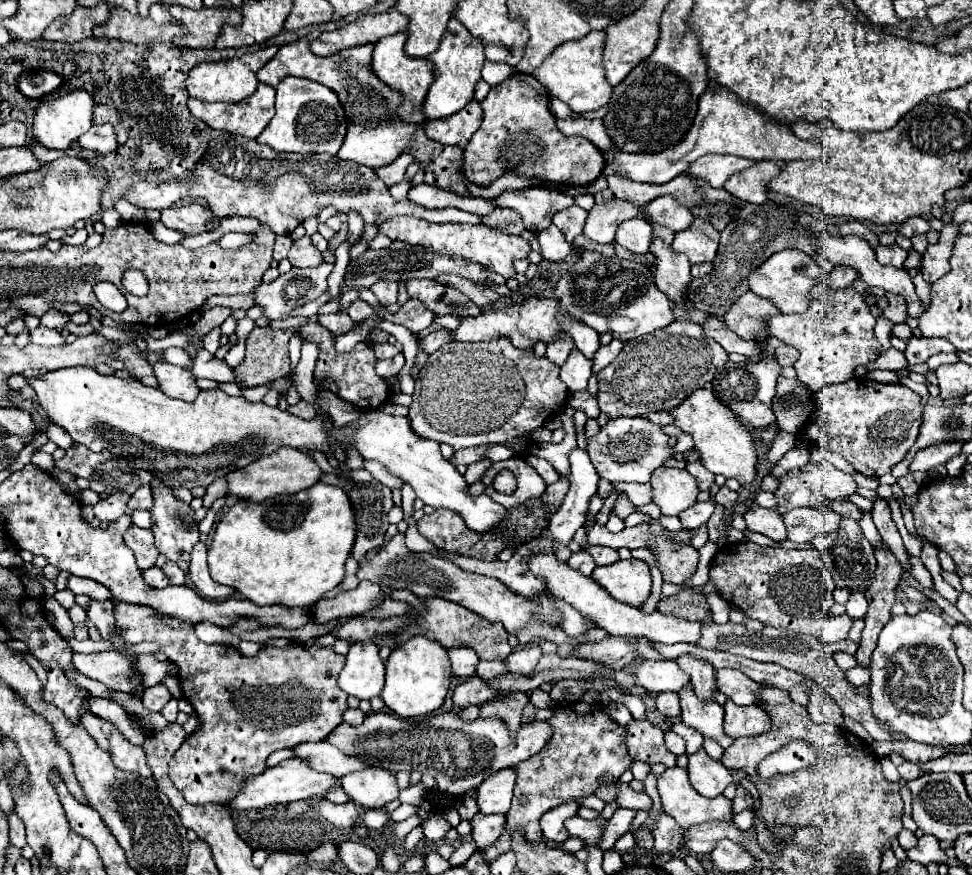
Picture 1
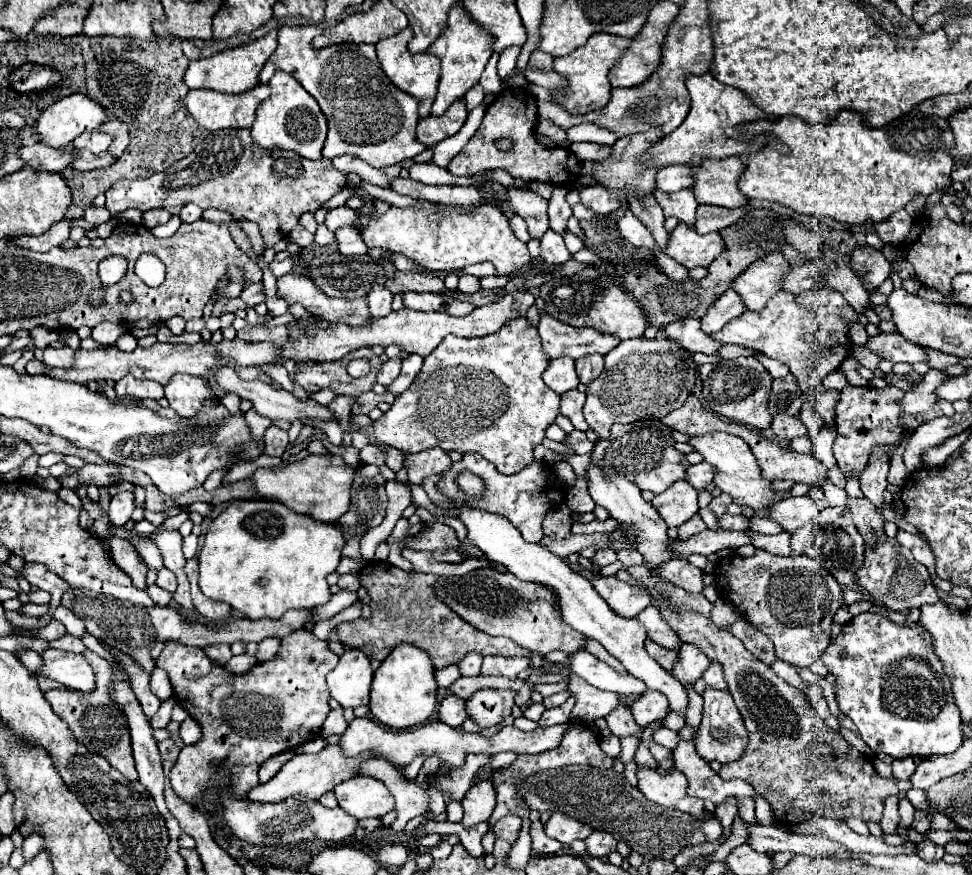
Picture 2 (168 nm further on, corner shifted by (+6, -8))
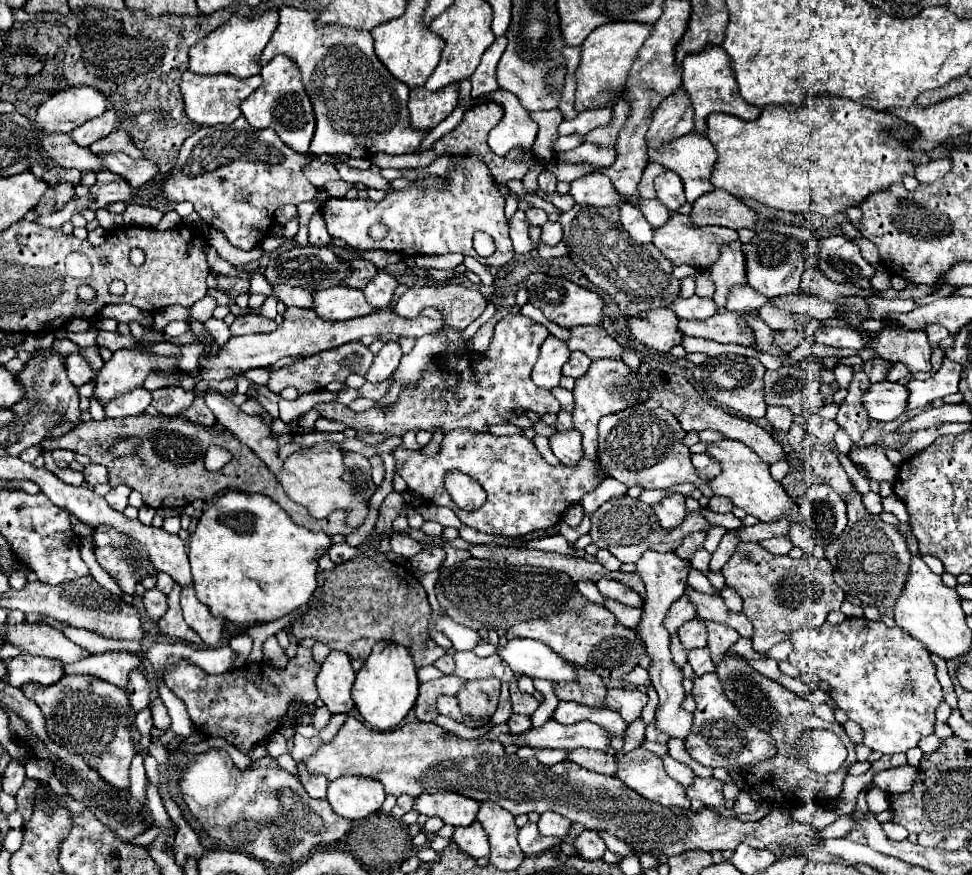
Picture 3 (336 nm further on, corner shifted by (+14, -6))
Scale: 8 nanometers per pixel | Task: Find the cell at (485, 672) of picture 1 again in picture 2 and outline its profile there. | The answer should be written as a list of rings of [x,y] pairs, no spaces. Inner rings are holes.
[[[468,652],[468,654],[458,662],[458,668],[460,668],[460,674],[462,674],[462,676],[478,676],[478,674],[480,674],[480,664],[482,664],[482,654],[478,654],[478,652]]]

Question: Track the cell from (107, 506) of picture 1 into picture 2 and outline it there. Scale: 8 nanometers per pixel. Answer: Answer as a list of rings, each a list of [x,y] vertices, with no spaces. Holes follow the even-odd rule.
[[[120,492],[116,496],[112,496],[110,500],[110,520],[114,526],[124,526],[132,512],[134,512],[136,504],[134,504],[134,494],[132,492]]]

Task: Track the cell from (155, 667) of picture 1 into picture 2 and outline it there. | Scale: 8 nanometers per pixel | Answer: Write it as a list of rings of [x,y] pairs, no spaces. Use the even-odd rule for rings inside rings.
[[[154,668],[154,672],[150,674],[150,688],[152,688],[154,696],[160,700],[168,700],[172,696],[170,680],[168,680],[166,672],[162,672],[160,668]]]

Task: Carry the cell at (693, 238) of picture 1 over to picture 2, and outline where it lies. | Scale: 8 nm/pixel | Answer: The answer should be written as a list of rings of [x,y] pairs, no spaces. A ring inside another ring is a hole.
[[[682,222],[670,232],[668,246],[664,248],[664,254],[674,258],[688,270],[696,266],[708,268],[712,260],[718,258],[722,252],[726,252],[726,244],[718,232],[700,236],[694,226]]]

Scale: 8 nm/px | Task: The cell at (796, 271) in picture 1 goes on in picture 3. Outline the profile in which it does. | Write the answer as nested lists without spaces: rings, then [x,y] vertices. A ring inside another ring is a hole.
[[[736,240],[732,244],[722,246],[720,258],[716,264],[712,264],[708,268],[708,272],[714,278],[714,302],[718,304],[718,308],[726,306],[728,294],[734,286],[746,286],[748,278],[746,278],[746,258],[742,252],[742,242]]]

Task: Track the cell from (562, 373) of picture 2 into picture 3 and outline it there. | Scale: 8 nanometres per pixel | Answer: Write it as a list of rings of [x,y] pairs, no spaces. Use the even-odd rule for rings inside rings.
[[[548,336],[546,342],[540,346],[540,356],[532,370],[532,382],[546,390],[560,386],[560,378],[562,378],[560,370],[566,364],[568,356],[570,356],[568,346],[562,340]]]

